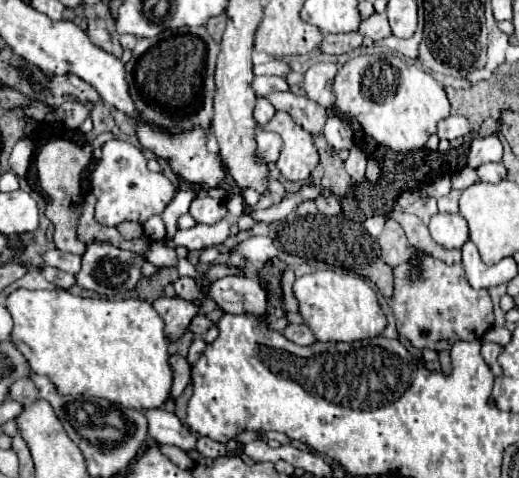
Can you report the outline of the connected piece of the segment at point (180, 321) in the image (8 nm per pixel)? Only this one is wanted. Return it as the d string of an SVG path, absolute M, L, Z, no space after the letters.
M161 297L153 303L153 307L163 317L165 333L171 341L179 339L185 333L189 321L199 313L199 303L185 301L183 297Z

